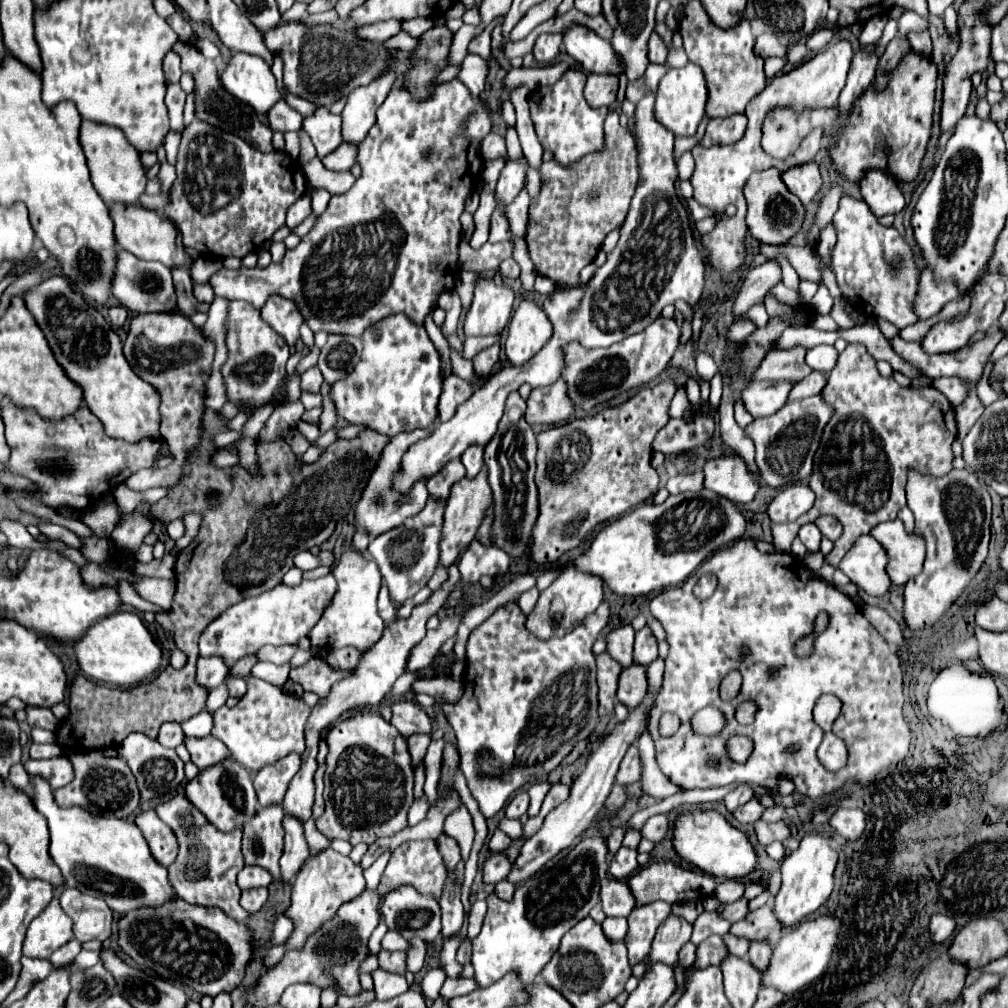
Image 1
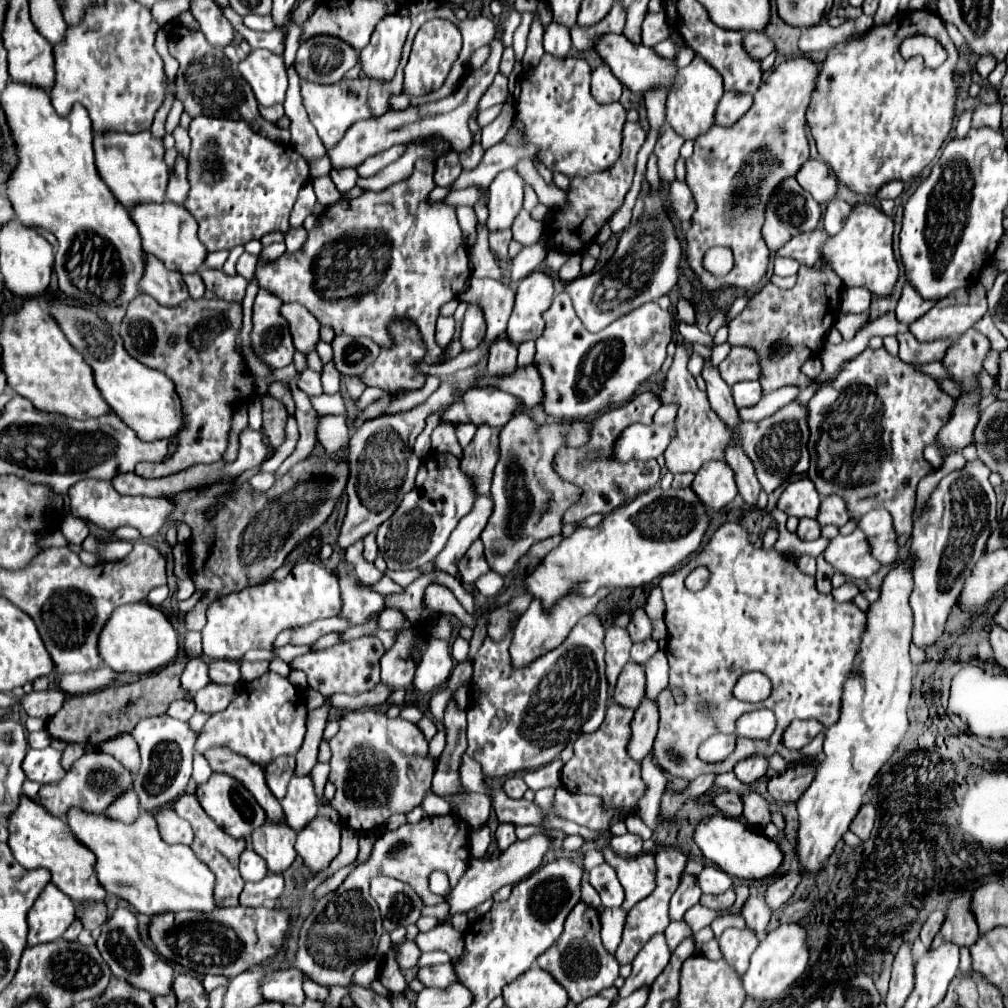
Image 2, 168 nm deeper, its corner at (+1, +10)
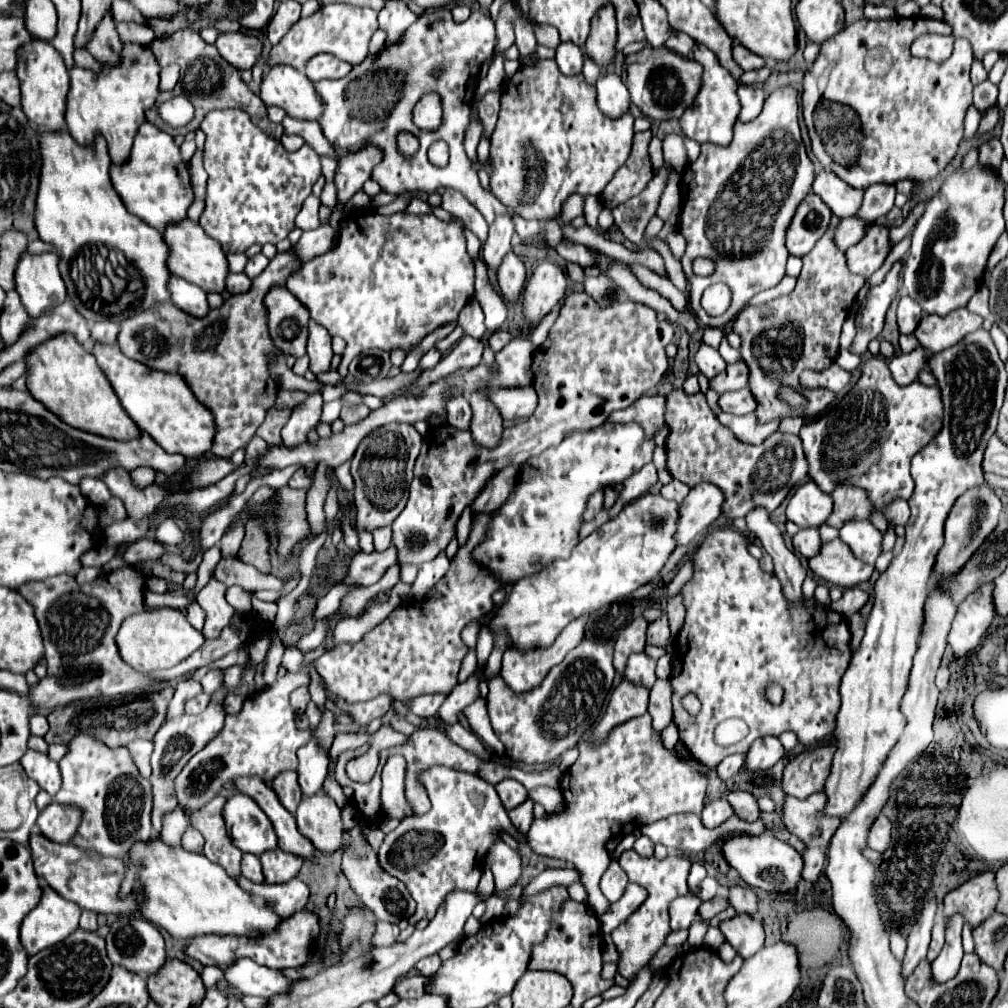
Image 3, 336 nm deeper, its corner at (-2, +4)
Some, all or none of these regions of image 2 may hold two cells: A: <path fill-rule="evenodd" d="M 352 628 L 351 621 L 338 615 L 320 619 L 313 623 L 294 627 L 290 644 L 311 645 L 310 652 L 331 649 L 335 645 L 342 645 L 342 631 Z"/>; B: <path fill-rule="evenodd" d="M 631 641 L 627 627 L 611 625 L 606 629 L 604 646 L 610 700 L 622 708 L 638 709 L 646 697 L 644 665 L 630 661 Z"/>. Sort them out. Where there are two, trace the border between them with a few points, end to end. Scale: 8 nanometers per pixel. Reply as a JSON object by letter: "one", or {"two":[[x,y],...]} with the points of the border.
{"A":{"two":[[340,632],[332,630],[324,633],[311,645]]},"B":{"two":[[630,661],[618,674],[612,689]]}}

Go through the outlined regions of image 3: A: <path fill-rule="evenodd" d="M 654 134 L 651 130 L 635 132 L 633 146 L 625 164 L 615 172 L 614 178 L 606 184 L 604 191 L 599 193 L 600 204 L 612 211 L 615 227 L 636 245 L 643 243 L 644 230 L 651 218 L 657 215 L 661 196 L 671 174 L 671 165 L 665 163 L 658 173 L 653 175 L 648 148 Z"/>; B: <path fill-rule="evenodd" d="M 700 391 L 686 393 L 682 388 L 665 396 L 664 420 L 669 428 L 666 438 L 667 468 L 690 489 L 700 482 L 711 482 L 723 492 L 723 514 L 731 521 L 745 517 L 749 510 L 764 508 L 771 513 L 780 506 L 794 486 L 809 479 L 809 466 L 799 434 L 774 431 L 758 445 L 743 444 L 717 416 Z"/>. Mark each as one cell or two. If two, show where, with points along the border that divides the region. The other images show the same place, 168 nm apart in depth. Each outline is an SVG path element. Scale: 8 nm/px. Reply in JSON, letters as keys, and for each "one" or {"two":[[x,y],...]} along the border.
{"A":{"two":[[653,175],[643,190],[610,210]]},"B":"one"}

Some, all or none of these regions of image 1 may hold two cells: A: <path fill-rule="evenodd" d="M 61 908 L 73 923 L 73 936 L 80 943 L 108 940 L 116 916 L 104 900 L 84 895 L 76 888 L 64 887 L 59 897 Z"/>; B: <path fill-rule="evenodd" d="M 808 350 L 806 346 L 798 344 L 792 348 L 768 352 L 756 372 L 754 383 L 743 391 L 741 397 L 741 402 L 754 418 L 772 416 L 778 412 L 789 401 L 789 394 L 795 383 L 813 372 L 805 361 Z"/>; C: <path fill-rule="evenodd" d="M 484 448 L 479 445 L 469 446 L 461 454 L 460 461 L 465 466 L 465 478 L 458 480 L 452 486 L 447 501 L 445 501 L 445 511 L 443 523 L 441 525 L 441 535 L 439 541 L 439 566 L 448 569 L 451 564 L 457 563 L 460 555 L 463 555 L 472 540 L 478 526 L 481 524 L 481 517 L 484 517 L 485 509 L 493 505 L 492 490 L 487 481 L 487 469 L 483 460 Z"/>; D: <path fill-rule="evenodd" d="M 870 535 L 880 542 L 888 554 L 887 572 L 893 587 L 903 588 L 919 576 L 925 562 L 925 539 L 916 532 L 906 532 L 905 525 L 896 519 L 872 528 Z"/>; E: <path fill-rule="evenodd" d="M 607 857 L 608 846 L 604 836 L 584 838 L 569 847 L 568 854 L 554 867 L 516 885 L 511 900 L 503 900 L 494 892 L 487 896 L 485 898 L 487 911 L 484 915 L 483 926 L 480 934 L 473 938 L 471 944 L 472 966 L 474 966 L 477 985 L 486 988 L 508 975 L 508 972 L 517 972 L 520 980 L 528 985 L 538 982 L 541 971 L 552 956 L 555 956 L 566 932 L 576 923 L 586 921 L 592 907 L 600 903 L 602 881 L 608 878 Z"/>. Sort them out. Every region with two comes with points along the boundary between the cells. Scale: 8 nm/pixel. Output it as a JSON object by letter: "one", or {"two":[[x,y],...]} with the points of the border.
{"A":"one","B":{"two":[[754,381],[757,379],[786,379],[795,382]]},"C":{"two":[[484,466],[474,478],[467,479],[465,476]]},"D":"one","E":"one"}

